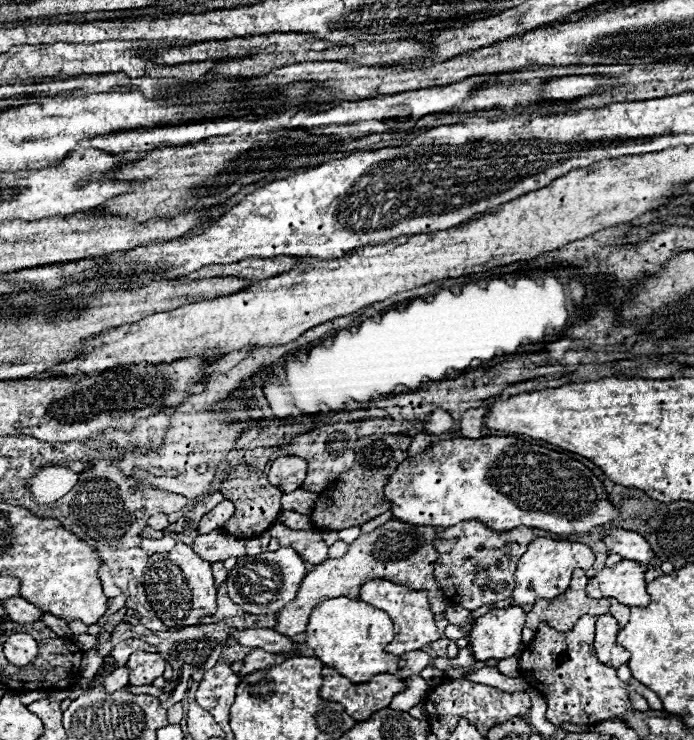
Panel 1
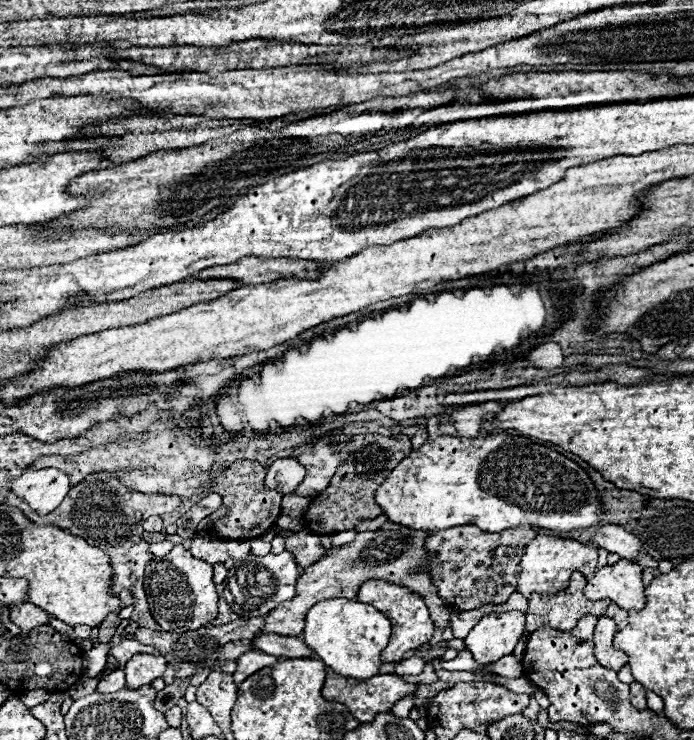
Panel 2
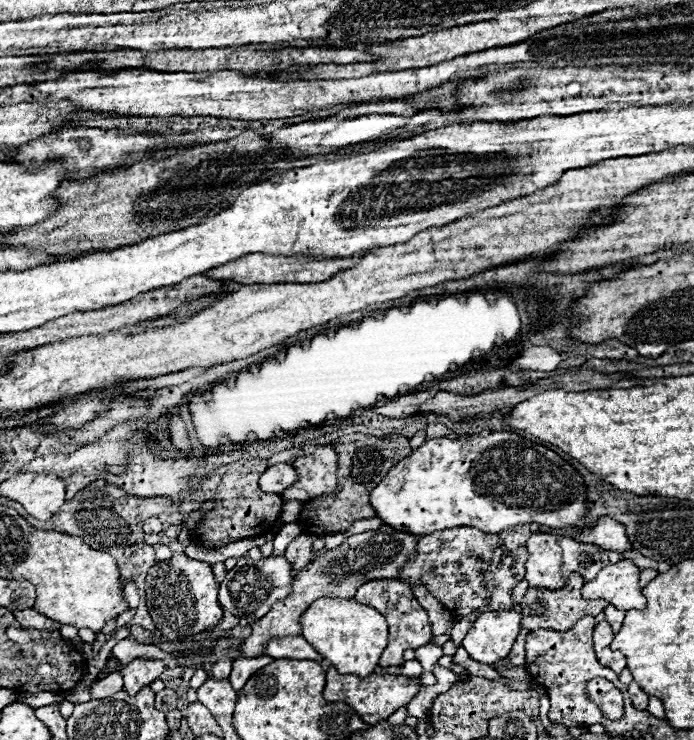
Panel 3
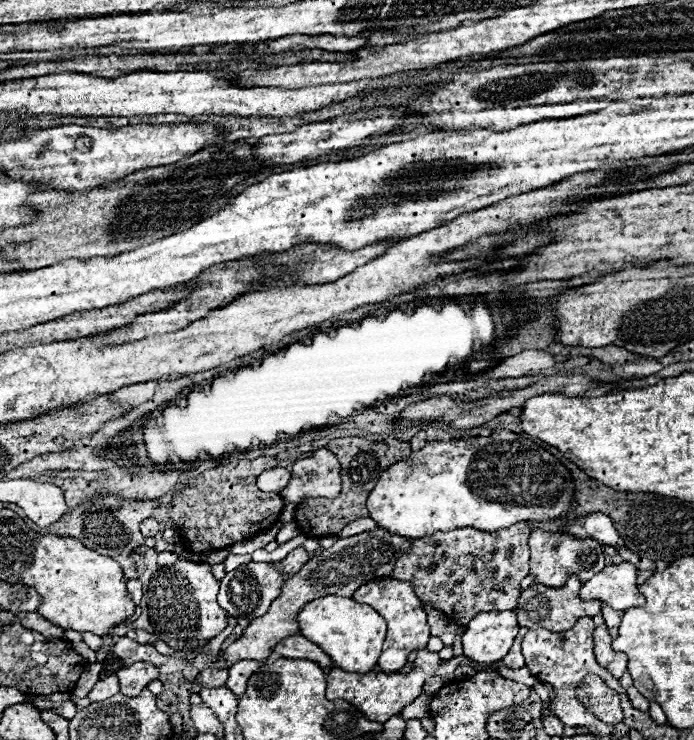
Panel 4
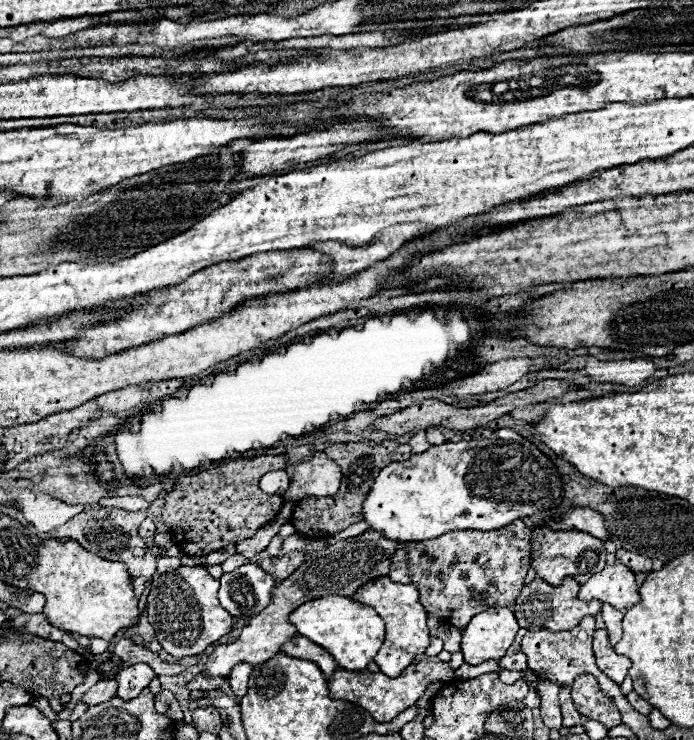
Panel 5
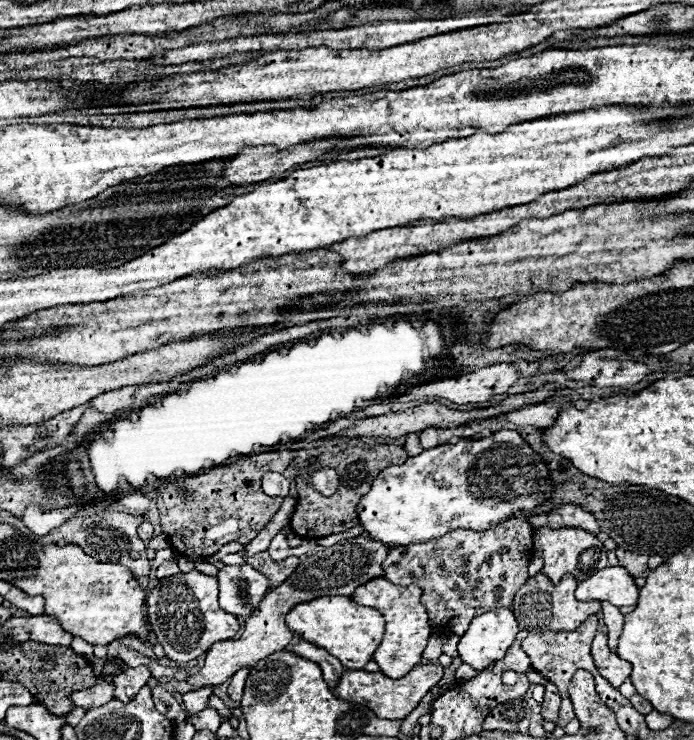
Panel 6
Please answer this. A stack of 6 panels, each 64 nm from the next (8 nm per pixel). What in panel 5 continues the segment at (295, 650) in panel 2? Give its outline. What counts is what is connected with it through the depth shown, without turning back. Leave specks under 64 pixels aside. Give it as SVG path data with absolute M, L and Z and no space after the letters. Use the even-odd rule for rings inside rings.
M294 636L290 642L284 644L284 648L280 652L288 654L288 656L294 656L294 658L316 662L322 668L322 672L326 674L326 680L330 680L334 676L334 672L340 670L340 666L336 664L336 660L332 660L332 656L328 652L324 652L324 648L312 644L304 636Z

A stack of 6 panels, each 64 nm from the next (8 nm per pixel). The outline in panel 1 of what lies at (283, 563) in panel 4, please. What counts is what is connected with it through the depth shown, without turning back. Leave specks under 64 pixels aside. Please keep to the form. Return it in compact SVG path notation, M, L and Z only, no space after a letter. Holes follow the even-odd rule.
M272 524L272 528L268 528L268 532L272 538L280 540L280 546L288 544L288 546L296 548L296 552L300 552L300 556L304 556L304 560L308 560L308 566L316 566L328 558L328 546L318 532L290 530L284 524Z

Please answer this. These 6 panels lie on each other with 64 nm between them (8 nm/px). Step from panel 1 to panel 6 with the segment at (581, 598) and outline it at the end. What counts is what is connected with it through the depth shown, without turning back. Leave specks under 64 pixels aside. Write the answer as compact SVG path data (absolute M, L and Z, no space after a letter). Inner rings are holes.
M542 572L536 576L528 576L528 582L516 592L512 612L520 624L522 630L528 632L568 632L576 630L588 616L596 614L600 610L600 600L590 600L590 602L580 602L574 598L576 590L576 578L572 574L566 574L558 584L552 584L548 578L544 578Z

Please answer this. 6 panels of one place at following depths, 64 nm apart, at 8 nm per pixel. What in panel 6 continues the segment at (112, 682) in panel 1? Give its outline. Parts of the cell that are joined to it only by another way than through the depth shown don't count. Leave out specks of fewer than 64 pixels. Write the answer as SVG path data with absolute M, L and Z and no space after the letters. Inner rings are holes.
M100 682L88 690L82 690L82 692L76 692L72 694L72 700L76 706L82 706L86 710L90 708L96 708L96 706L102 706L106 702L110 702L114 698L114 686L108 684L108 682Z

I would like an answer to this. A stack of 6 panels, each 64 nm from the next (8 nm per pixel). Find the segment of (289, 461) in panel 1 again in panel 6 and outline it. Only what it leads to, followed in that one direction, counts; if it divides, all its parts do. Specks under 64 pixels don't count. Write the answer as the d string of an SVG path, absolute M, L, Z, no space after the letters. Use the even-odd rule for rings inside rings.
M268 472L262 478L262 490L268 496L282 496L284 498L284 496L288 496L288 488L290 488L290 482L284 478L284 474Z

